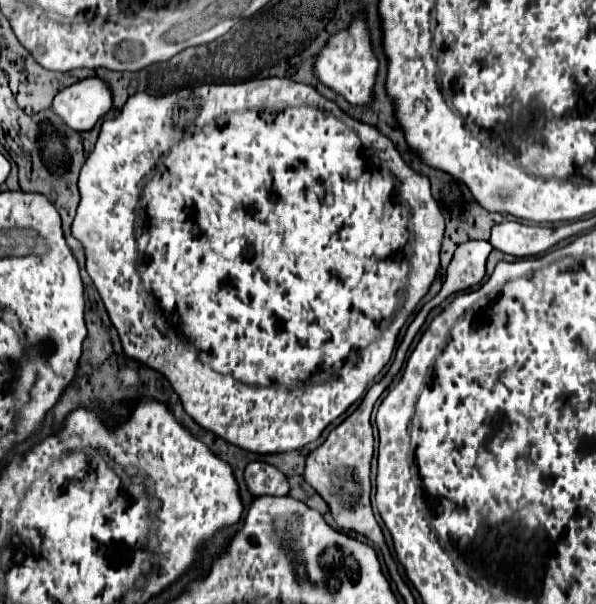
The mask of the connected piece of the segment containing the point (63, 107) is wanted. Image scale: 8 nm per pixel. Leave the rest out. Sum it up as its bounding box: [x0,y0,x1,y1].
[51,78,111,132]

